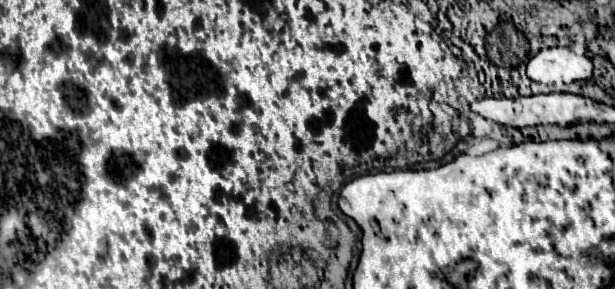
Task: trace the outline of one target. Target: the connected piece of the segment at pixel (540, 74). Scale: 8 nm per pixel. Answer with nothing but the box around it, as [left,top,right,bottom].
[527,47,593,83]

